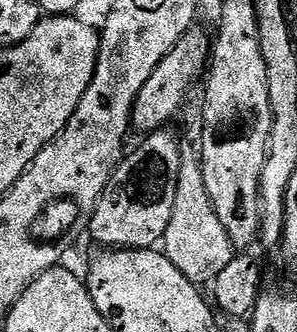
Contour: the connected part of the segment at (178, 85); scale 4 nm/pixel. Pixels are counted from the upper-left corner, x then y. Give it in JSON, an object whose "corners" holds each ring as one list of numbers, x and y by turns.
{"corners":[[199,30,187,31,182,41,165,57,165,61,161,61,161,65,157,65,157,69,153,69,149,81,145,81,145,85,141,85,141,93,137,93,137,101,133,105,131,114,132,128,136,132,139,130,140,136,146,137,153,131,164,130,170,124,167,122,178,113,183,102,186,101,191,86,195,82,198,84,204,78,211,58,213,39,210,34,206,35,205,32]]}

